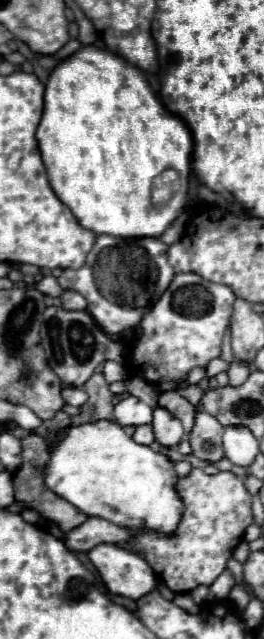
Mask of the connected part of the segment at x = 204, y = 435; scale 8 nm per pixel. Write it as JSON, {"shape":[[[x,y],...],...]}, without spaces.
{"shape":[[[198,412],[194,428],[190,430],[192,454],[208,462],[218,462],[224,456],[222,434],[224,434],[224,426],[214,416],[208,416],[206,412]]]}

